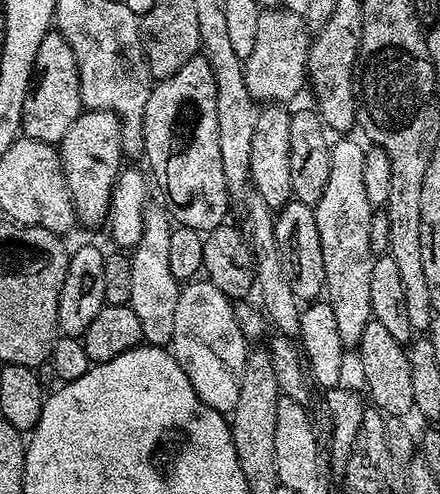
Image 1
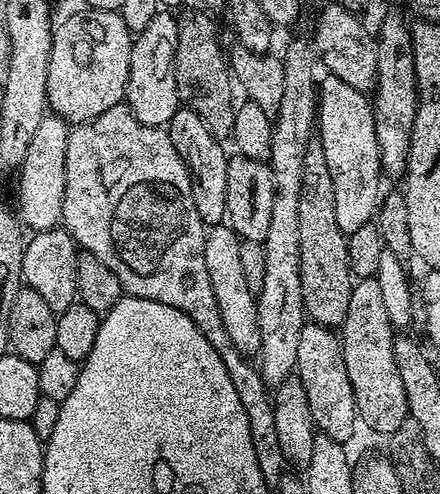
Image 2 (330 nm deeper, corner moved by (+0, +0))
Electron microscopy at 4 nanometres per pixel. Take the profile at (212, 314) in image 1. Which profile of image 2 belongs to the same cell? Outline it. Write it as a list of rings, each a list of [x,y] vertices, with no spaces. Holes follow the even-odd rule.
[[[209,227],[204,238],[204,257],[206,270],[210,273],[210,286],[214,286],[214,298],[218,302],[218,310],[222,314],[226,334],[230,334],[230,339],[239,352],[256,354],[260,351],[258,310],[256,296],[246,286],[246,277],[242,271],[242,262],[238,255],[240,241],[240,237],[232,231],[231,227]]]

